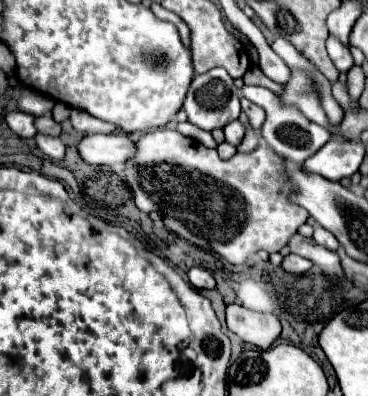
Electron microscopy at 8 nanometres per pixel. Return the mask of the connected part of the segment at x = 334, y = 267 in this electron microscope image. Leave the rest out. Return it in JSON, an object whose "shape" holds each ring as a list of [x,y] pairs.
{"shape":[[[294,234],[288,242],[288,248],[292,254],[298,254],[306,260],[310,260],[314,266],[324,262],[324,266],[328,266],[328,276],[336,276],[336,278],[342,278],[344,276],[344,270],[340,266],[340,258],[336,252],[328,250],[328,248],[322,248],[318,244],[314,244],[312,238],[304,238],[300,234]]]}

